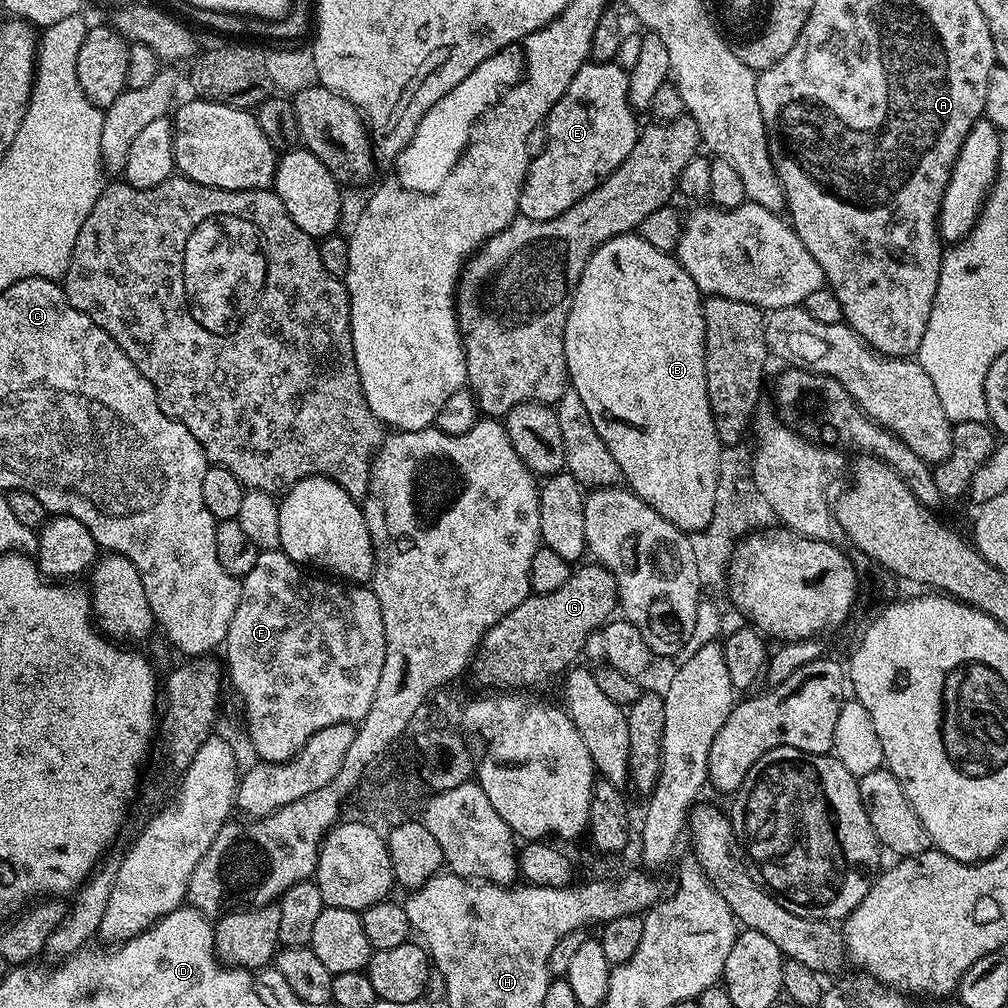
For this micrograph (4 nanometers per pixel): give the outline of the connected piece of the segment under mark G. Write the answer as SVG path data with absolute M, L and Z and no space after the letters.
M581 563L579 565L581 568L577 567L572 571L570 578L566 578L566 582L562 582L562 586L558 586L558 590L529 594L521 604L514 606L514 610L510 610L510 614L503 616L484 635L484 641L474 656L476 676L482 683L493 684L494 687L500 688L496 690L524 690L520 688L540 684L543 680L550 679L551 676L558 675L557 677L559 677L565 669L577 663L576 655L583 650L584 643L592 636L592 631L602 629L609 620L613 619L618 608L616 579L601 564L587 563Z

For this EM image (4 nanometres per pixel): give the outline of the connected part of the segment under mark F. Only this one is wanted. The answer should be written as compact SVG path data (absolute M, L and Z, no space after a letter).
M279 550L261 551L258 562L254 562L254 570L242 578L238 610L234 610L234 618L230 622L230 630L226 641L228 648L228 664L226 660L226 676L232 679L240 700L244 703L244 716L248 719L248 740L257 752L259 759L265 764L281 764L292 759L318 730L326 726L343 724L355 714L363 714L370 710L370 702L374 702L374 690L378 690L378 678L382 678L382 662L386 658L386 630L382 630L382 606L378 606L378 598L371 587L361 586L356 582L341 582L336 578L321 578L319 575L307 576L301 565L295 564L286 553Z

